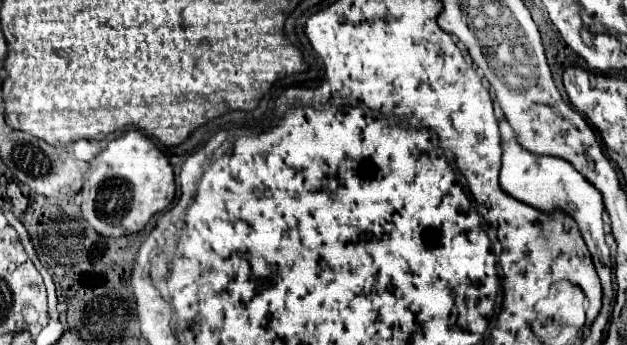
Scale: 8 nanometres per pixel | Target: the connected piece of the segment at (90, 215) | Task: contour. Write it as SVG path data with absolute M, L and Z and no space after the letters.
M129 130L97 154L83 176L83 218L105 238L143 230L153 214L165 210L175 198L175 178L167 156L139 130Z

